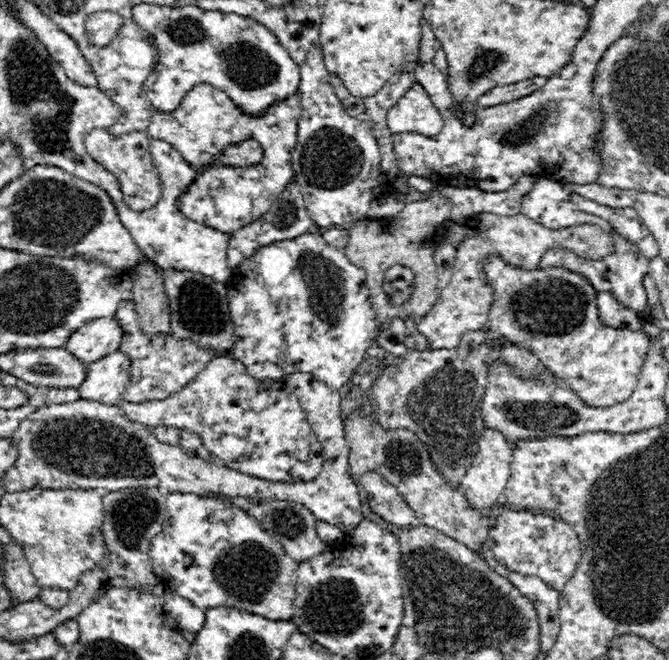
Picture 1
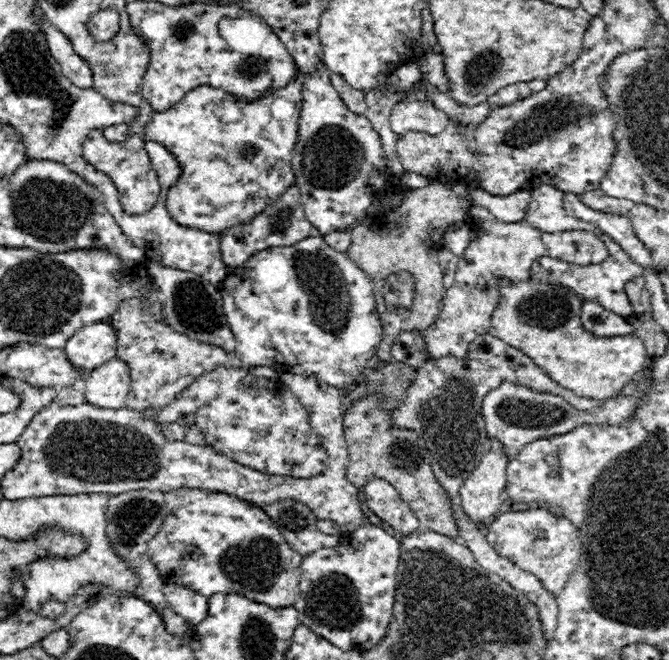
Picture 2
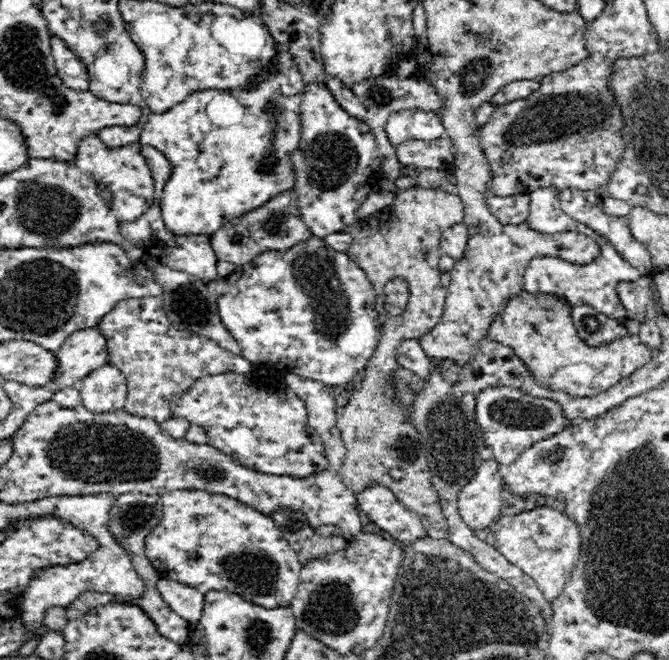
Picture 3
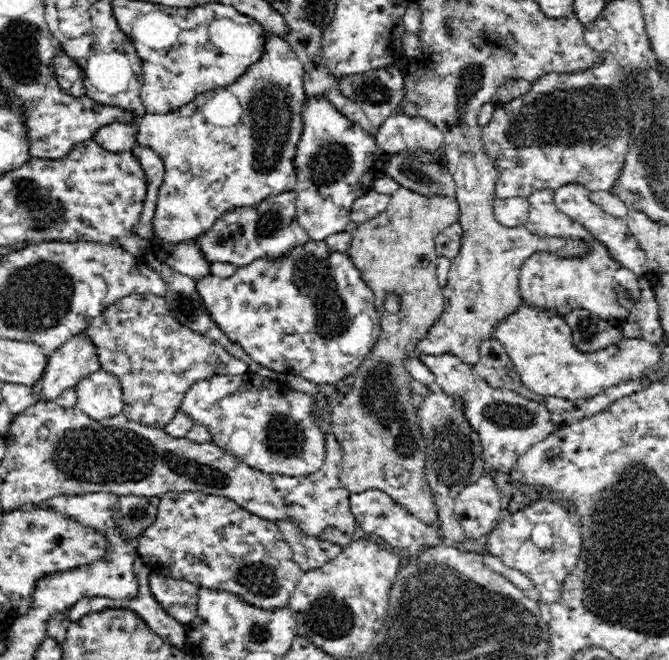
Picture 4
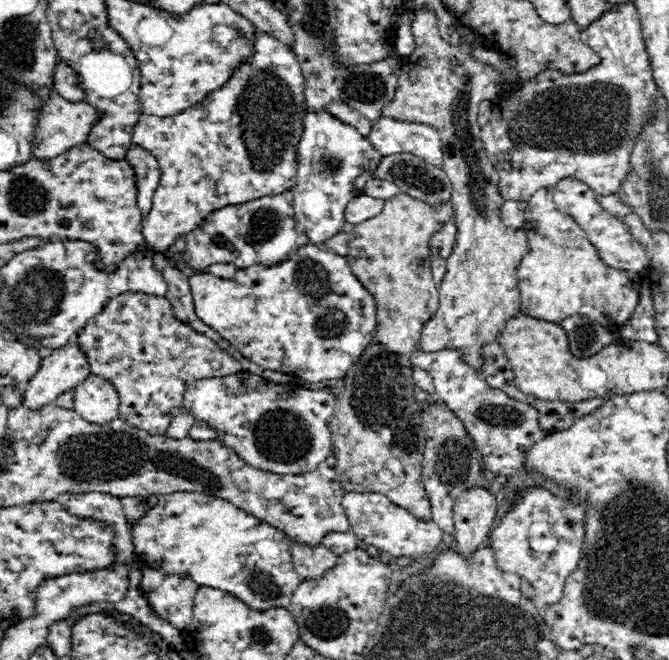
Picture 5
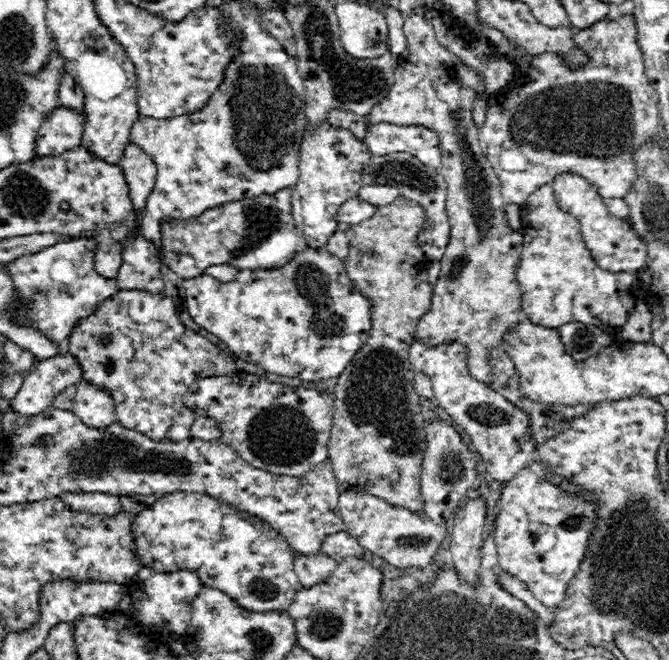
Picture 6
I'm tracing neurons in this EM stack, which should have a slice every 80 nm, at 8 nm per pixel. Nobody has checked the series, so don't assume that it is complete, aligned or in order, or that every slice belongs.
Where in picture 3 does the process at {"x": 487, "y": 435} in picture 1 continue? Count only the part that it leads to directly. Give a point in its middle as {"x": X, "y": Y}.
{"x": 480, "y": 501}

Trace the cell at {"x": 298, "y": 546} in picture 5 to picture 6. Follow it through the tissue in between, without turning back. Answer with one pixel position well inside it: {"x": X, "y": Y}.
{"x": 312, "y": 570}

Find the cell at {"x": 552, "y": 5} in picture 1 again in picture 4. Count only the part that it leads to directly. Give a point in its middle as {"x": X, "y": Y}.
{"x": 472, "y": 44}

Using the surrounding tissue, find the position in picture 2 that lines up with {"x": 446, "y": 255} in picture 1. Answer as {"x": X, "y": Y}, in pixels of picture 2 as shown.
{"x": 450, "y": 258}

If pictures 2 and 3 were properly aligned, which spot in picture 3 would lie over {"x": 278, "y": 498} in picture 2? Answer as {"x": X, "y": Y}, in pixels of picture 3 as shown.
{"x": 278, "y": 498}

